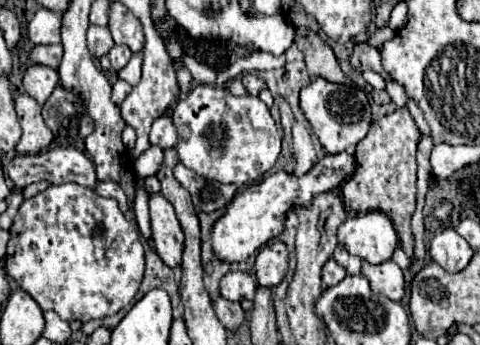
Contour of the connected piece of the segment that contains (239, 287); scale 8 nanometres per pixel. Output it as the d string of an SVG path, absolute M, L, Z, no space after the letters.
M228 271L220 281L220 295L230 301L252 299L256 293L256 283L250 273Z

